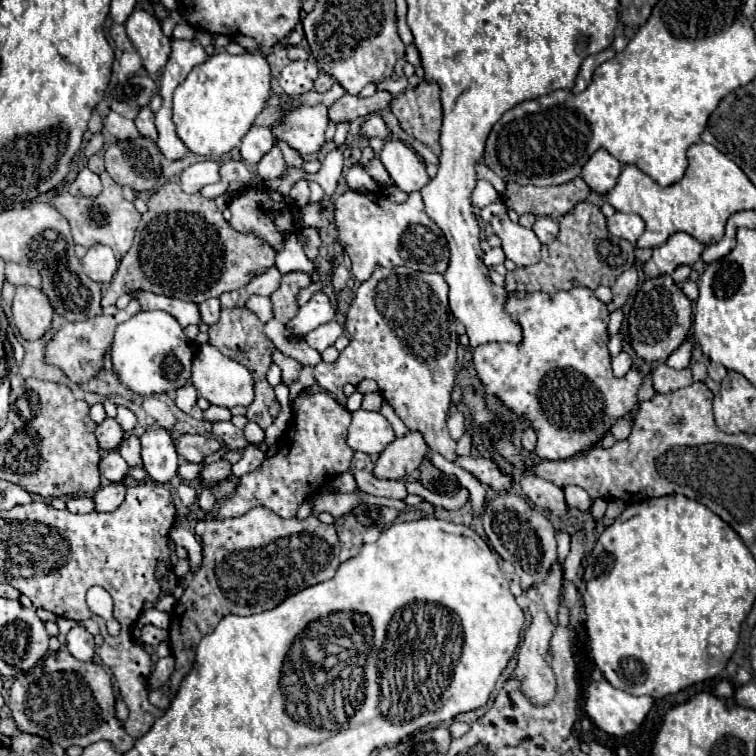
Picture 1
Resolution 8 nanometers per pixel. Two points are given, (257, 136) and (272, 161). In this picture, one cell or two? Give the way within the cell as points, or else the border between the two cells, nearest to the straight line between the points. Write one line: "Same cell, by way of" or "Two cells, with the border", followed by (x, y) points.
Two cells, with the border (255, 166), (276, 144)

